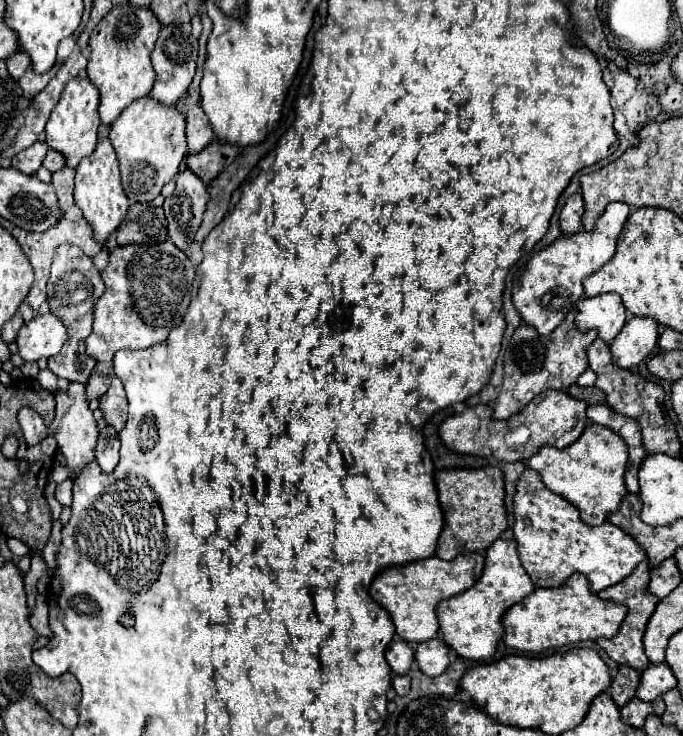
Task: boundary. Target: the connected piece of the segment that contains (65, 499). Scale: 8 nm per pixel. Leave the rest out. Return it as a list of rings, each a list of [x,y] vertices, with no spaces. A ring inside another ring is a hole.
[[[64,480],[56,486],[56,500],[62,504],[62,506],[70,506],[72,504],[72,480]]]

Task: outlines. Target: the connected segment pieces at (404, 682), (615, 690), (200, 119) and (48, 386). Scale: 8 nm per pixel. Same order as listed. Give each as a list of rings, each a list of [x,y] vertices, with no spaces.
[[[404,674],[404,676],[394,676],[392,678],[392,688],[396,690],[398,696],[406,696],[410,692],[410,676]]]
[[[620,666],[616,678],[612,680],[612,688],[610,688],[610,696],[614,704],[622,708],[628,700],[632,700],[636,694],[638,682],[640,682],[638,670],[634,670],[632,666]]]
[[[194,104],[186,110],[186,138],[188,138],[188,150],[200,152],[202,148],[206,148],[206,144],[210,144],[210,140],[214,140],[214,132],[212,126],[208,122],[208,118],[204,116],[204,110],[200,108],[200,104]]]
[[[48,368],[40,370],[36,376],[37,381],[42,386],[42,388],[48,391],[54,391],[57,389],[58,377],[51,372]]]

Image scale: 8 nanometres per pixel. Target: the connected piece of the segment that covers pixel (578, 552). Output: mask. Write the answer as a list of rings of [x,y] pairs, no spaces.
[[[526,468],[516,484],[512,532],[518,544],[520,562],[534,586],[540,588],[556,588],[564,584],[568,576],[580,572],[588,578],[590,592],[598,594],[600,590],[630,576],[636,564],[646,560],[646,552],[638,548],[636,540],[626,536],[612,522],[604,522],[602,526],[586,526],[580,520],[580,512],[568,500],[562,500],[558,494],[550,492],[532,468]]]

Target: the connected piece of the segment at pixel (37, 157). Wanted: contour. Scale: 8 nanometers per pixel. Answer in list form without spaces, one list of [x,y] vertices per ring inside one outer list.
[[[36,142],[30,148],[18,152],[12,158],[12,166],[18,168],[20,172],[24,172],[24,174],[34,174],[42,166],[42,160],[44,160],[46,152],[48,152],[48,144],[46,142]]]

